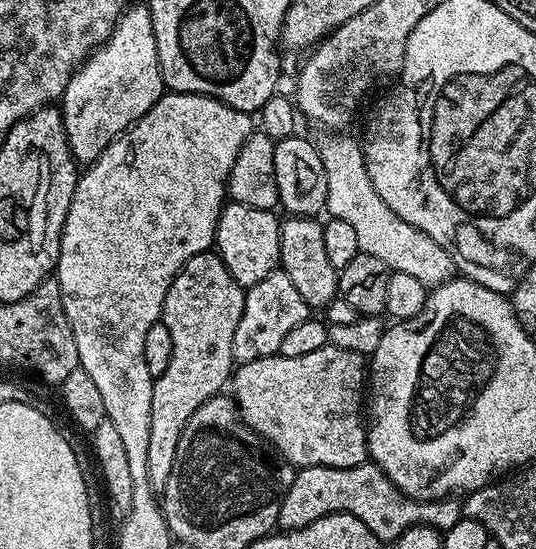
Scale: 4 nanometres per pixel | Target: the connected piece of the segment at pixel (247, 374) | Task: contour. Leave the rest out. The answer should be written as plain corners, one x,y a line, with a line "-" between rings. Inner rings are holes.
325,344
320,350
313,354
304,354
304,358
288,358
281,354
273,356
262,356
259,360
253,360
247,364
238,364
232,376
232,399
238,409
242,420
254,432
259,432
265,440
277,448
286,461
293,464
295,469
311,468
312,466
328,466
329,468
351,468
367,463
368,453
366,451
366,429
367,421
364,419
364,389
368,384
368,364
367,361
352,350
340,350
335,344

